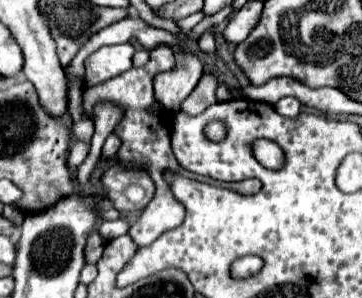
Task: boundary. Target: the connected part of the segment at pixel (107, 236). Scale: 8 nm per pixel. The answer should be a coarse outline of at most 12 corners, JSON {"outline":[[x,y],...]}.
{"outline":[[119,218],[103,222],[99,234],[103,240],[127,234],[129,222]]}

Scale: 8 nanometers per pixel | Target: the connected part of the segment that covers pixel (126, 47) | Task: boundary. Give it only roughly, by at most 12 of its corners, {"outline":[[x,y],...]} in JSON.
{"outline":[[133,44],[101,46],[85,60],[85,86],[127,72]]}

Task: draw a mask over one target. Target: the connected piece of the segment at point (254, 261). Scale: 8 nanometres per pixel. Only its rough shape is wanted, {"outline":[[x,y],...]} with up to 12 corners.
{"outline":[[245,256],[233,264],[231,272],[245,278],[259,272],[257,256]]}

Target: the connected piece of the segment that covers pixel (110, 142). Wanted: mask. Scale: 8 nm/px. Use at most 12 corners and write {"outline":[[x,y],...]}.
{"outline":[[107,136],[101,160],[115,158],[119,150],[119,138]]}

